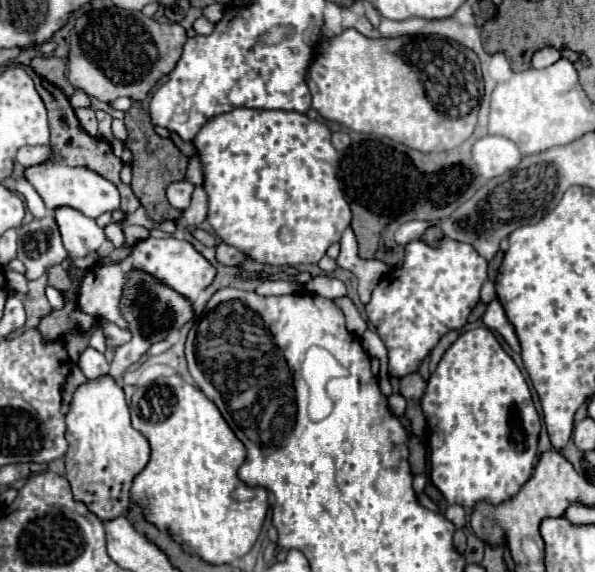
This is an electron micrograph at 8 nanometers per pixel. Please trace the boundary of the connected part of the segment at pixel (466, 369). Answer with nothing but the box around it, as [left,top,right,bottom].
[421,327,541,509]

